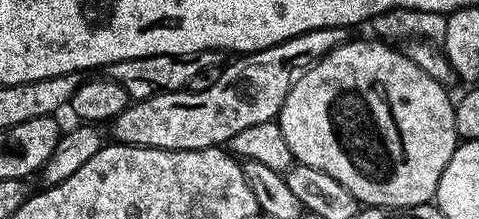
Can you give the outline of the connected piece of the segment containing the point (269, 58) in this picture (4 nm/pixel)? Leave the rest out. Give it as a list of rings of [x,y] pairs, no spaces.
[[[336,26],[334,28],[318,28],[310,32],[302,32],[302,36],[294,36],[290,40],[286,40],[282,44],[274,44],[265,50],[256,50],[252,54],[241,54],[232,59],[220,70],[220,79],[214,84],[210,84],[210,88],[205,90],[176,90],[172,94],[155,94],[149,98],[142,98],[133,101],[128,105],[117,118],[113,118],[110,123],[110,134],[112,134],[117,143],[121,146],[137,146],[138,148],[154,148],[155,150],[205,150],[211,146],[223,147],[225,144],[231,143],[234,136],[238,136],[238,132],[242,132],[245,128],[251,128],[254,124],[262,124],[263,122],[273,121],[279,115],[282,104],[286,100],[286,96],[290,92],[290,88],[296,83],[298,75],[307,70],[312,63],[323,58],[325,54],[329,54],[335,46],[340,46],[343,42],[349,41],[350,34],[345,27]]]

